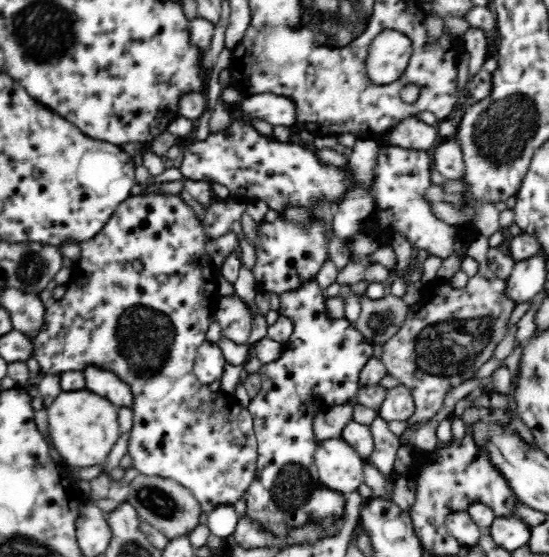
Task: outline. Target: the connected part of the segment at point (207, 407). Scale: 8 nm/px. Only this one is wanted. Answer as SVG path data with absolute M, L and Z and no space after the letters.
M165 193L141 194L129 196L117 206L113 216L107 224L89 240L80 244L81 255L79 261L72 265L72 275L65 284L66 292L60 299L45 305L44 325L33 339L36 359L45 375L57 375L65 371L84 372L85 367L95 366L104 371L115 373L133 391L133 426L130 430L128 452L133 457L133 467L146 476L166 476L189 489L199 501L203 511L209 513L219 504L235 504L247 489L257 470L258 442L254 431L252 414L241 407L236 396L225 392L211 392L194 373L194 362L198 348L206 341L205 333L209 324L216 318L216 308L219 302L219 289L215 264L207 256L206 228L203 220L182 196Z

